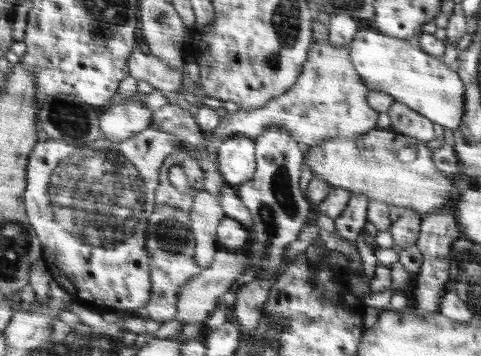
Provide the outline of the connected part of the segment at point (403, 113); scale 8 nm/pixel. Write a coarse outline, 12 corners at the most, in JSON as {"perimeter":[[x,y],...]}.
{"perimeter":[[392,102],[391,127],[428,143],[434,122],[405,103]]}

